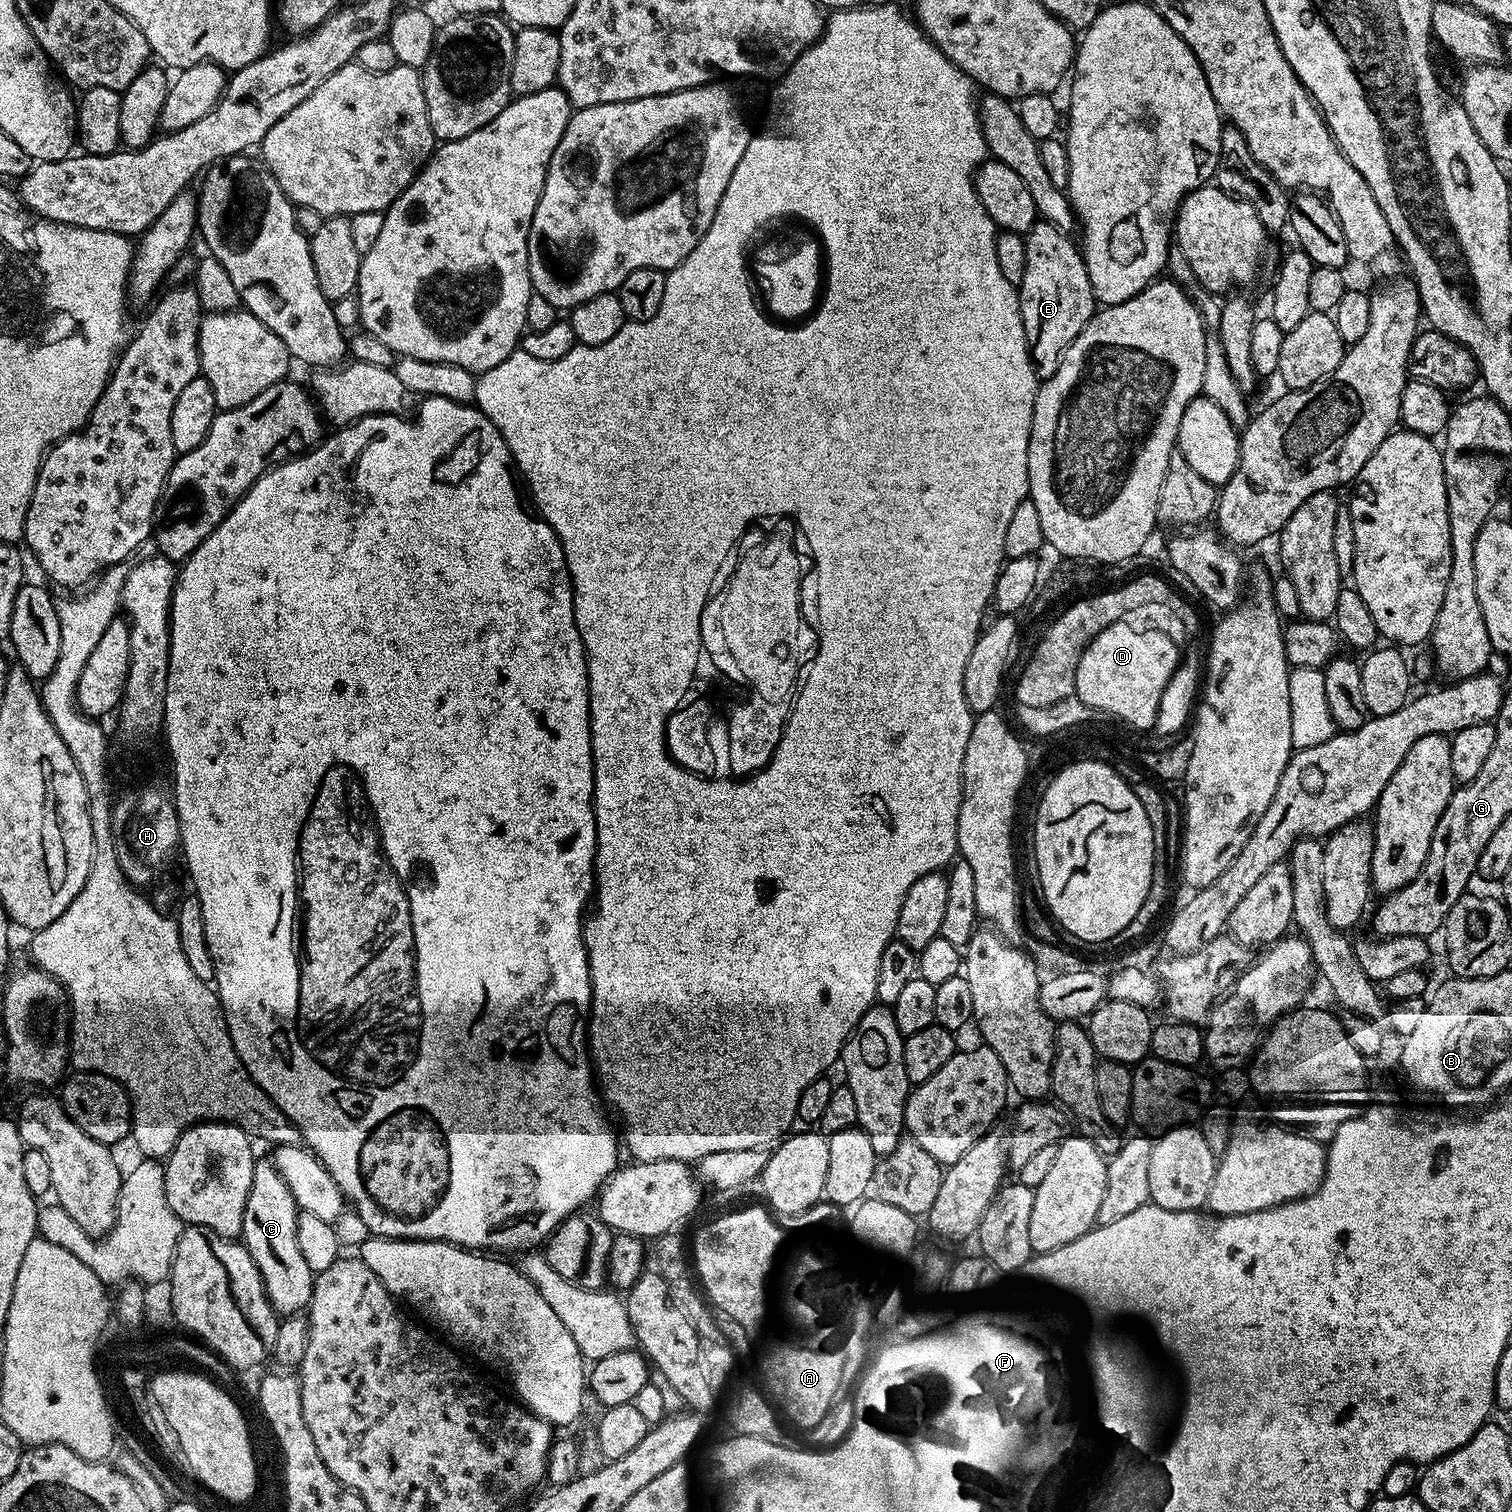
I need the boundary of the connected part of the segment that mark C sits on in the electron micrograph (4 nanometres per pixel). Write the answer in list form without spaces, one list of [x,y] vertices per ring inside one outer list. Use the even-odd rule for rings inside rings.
[[[257,1159],[254,1166],[254,1178],[250,1182],[250,1194],[246,1198],[246,1214],[242,1218],[240,1236],[244,1247],[248,1249],[250,1258],[254,1258],[254,1262],[258,1266],[268,1301],[281,1317],[303,1313],[312,1297],[314,1274],[310,1270],[310,1266],[306,1266],[306,1258],[302,1258],[302,1250],[298,1247],[296,1227],[299,1213],[300,1209],[294,1202],[294,1194],[290,1194],[290,1186],[286,1186],[286,1182],[282,1182],[282,1174],[278,1174],[271,1159]]]

